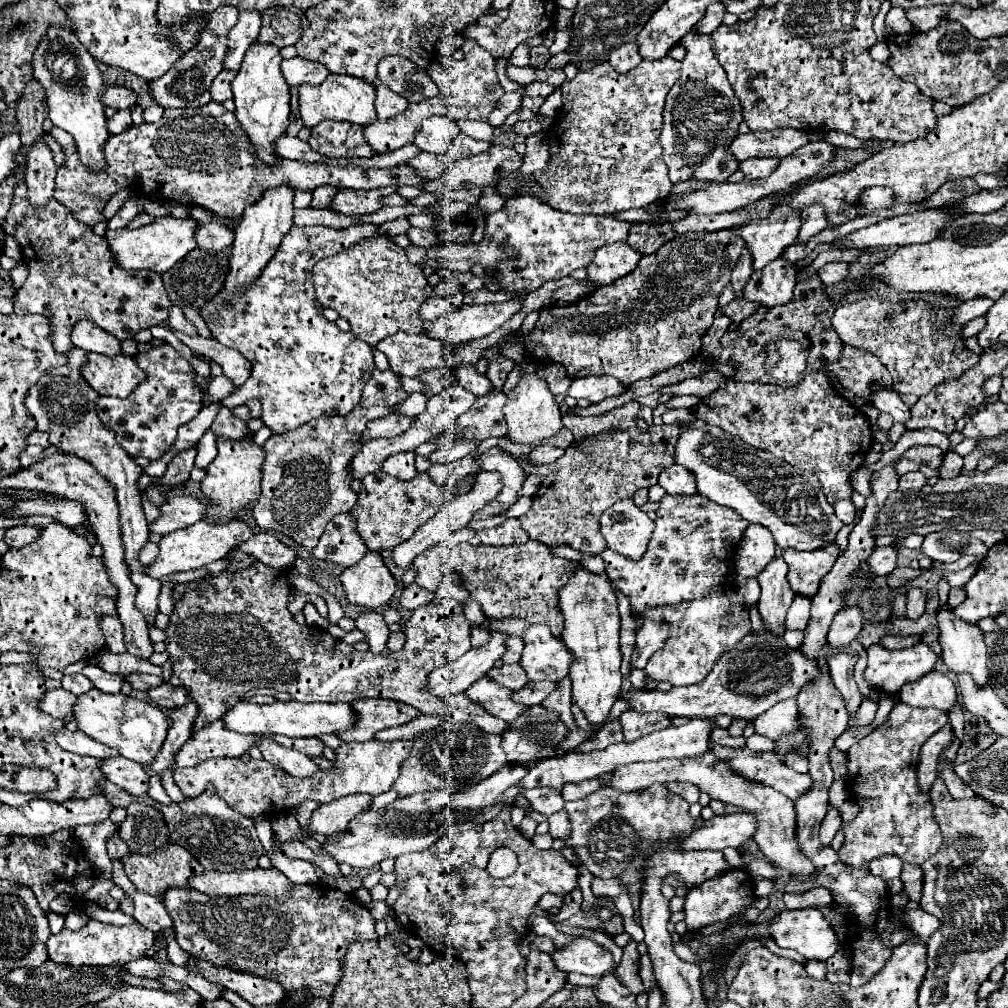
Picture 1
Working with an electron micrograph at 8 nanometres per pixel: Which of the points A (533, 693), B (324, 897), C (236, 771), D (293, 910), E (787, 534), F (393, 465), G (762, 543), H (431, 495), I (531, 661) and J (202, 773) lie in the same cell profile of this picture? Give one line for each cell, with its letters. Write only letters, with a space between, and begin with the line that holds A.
A
B D
C J
E
F
G
H
I

